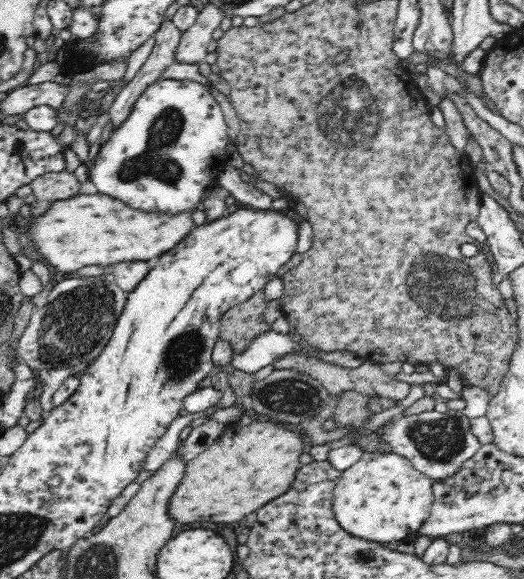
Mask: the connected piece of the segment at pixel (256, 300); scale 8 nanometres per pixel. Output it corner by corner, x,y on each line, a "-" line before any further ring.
258,290
250,299
231,307
221,317
219,339
230,342
234,353
244,351
257,335
271,329
270,325
264,321
265,309
264,292
263,290

